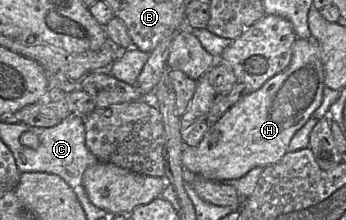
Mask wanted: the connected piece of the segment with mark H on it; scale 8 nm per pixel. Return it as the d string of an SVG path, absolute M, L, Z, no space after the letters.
M313 37L297 38L292 47L289 66L268 79L263 86L232 105L223 116L211 124L200 143L185 147L182 151L182 164L191 173L209 180L239 179L255 167L266 167L281 160L288 152L294 134L312 117L320 106L325 88L325 71L321 50Z

